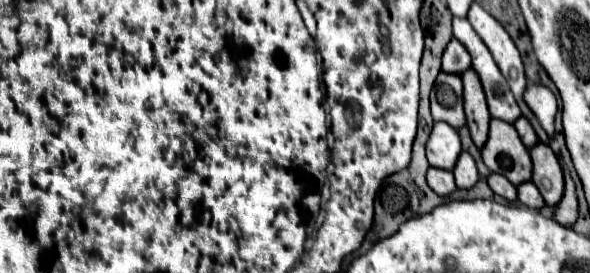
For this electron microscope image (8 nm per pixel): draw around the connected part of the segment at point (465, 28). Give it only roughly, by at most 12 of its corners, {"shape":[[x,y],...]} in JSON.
{"shape":[[454,17],[454,37],[472,57],[490,115],[520,117],[508,81],[468,19]]}

